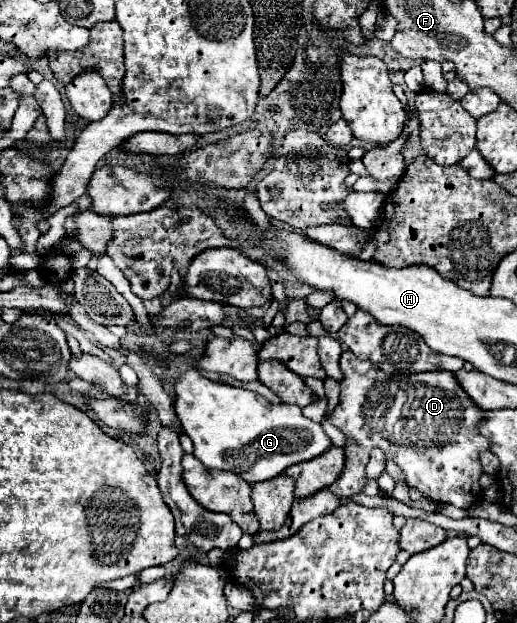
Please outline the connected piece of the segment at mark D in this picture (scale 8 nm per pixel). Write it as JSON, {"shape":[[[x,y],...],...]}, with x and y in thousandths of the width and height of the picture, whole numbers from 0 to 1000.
{"shape":[[[667,562],[656,578],[663,610],[656,648],[644,661],[632,665],[632,674],[652,684],[671,709],[667,709],[667,748],[640,780],[636,790],[648,796],[683,796],[694,793],[706,780],[706,745],[714,738],[714,726],[721,719],[737,719],[749,735],[756,735],[783,761],[787,777],[814,787],[826,799],[857,809],[876,809],[884,815],[907,815],[930,803],[930,780],[923,767],[930,764],[926,726],[946,722],[946,703],[926,697],[926,684],[938,674],[938,658],[923,655],[919,645],[892,626],[876,597],[814,597],[814,600],[779,600],[752,604],[741,594],[729,594],[714,578],[694,578],[683,565]]]}

